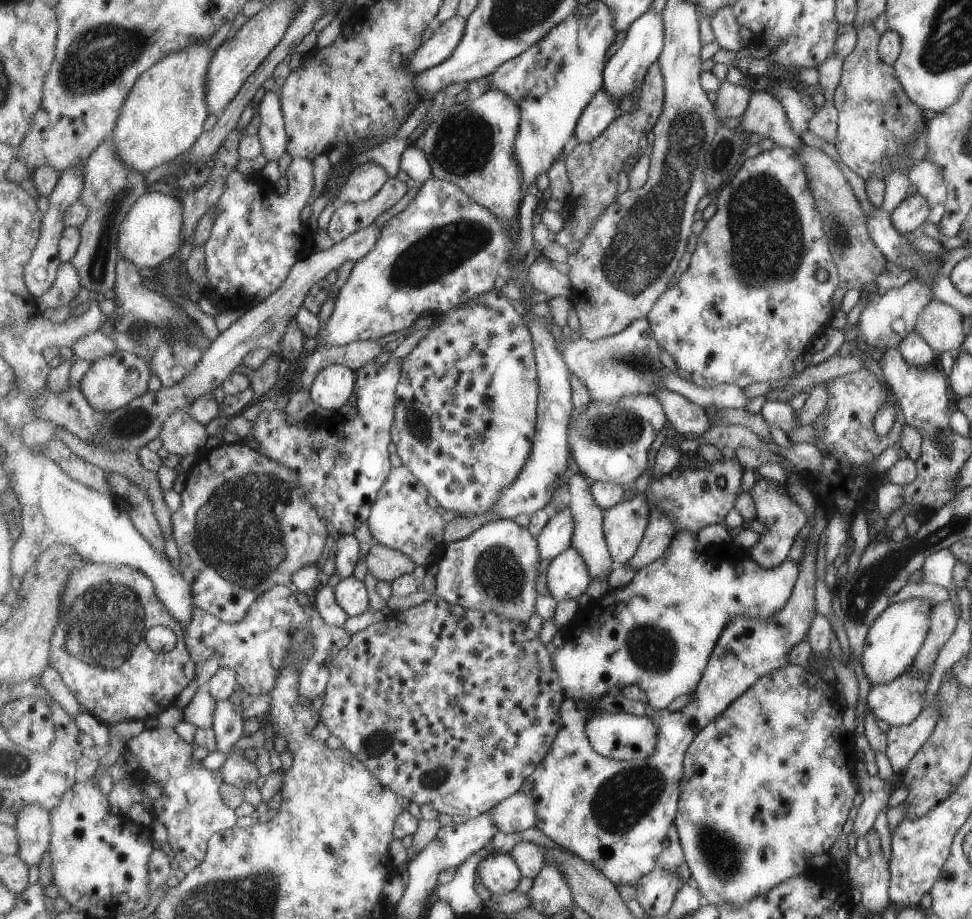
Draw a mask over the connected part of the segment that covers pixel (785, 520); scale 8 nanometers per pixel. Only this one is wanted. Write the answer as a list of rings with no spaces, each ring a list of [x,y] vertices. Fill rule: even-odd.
[[[761,477],[750,491],[756,508],[756,518],[765,524],[767,530],[761,535],[758,543],[749,548],[749,551],[750,555],[766,569],[778,567],[788,559],[793,538],[797,530],[801,530],[801,526],[805,524],[803,510],[795,504],[795,500],[791,500],[789,493],[778,487],[778,484],[781,483]]]

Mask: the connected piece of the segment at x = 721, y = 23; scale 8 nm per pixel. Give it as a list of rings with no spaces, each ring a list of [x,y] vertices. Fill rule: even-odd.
[[[732,5],[723,7],[712,16],[711,27],[722,48],[737,52],[748,46],[741,36],[743,26],[738,24]]]

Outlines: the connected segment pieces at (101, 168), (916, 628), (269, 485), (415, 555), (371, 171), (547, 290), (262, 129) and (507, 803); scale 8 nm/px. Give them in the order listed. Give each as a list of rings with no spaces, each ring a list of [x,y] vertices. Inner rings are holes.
[[[113,139],[103,141],[86,162],[86,175],[80,201],[88,206],[89,216],[80,226],[82,241],[72,258],[79,269],[82,286],[101,294],[106,288],[114,288],[117,265],[120,259],[120,226],[133,205],[149,190],[146,175],[133,170],[116,153]]]
[[[919,597],[889,603],[870,624],[859,660],[870,686],[893,681],[898,674],[913,666],[930,628],[930,608],[933,605]]]
[[[246,442],[225,443],[218,446],[214,451],[201,453],[201,456],[192,464],[187,474],[187,482],[184,490],[181,492],[182,505],[176,510],[171,518],[173,520],[173,537],[177,542],[177,548],[180,556],[179,569],[183,573],[185,580],[192,586],[194,605],[205,609],[214,614],[223,622],[232,625],[239,624],[250,611],[254,602],[266,593],[272,586],[293,582],[292,578],[299,569],[307,565],[317,565],[323,552],[328,551],[332,544],[325,521],[319,518],[317,508],[307,498],[307,493],[302,489],[298,481],[298,474],[292,471],[287,465],[269,458],[259,450],[249,448]]]
[[[401,465],[391,471],[383,488],[379,491],[368,518],[371,536],[377,543],[400,550],[410,556],[419,566],[425,568],[438,564],[446,551],[444,537],[446,527],[443,516],[436,508],[427,504],[430,492],[407,466]]]
[[[367,161],[360,164],[350,174],[346,185],[332,202],[332,207],[369,200],[384,187],[389,179],[387,170],[377,162]]]
[[[548,258],[532,263],[529,276],[534,288],[539,292],[544,292],[550,298],[572,297],[570,276],[559,272]]]
[[[267,92],[267,96],[261,102],[261,113],[258,131],[256,135],[262,140],[263,156],[267,160],[281,158],[288,152],[288,134],[282,109],[282,95],[280,92]]]
[[[521,791],[500,802],[489,814],[498,831],[507,834],[523,832],[537,824],[536,802]]]

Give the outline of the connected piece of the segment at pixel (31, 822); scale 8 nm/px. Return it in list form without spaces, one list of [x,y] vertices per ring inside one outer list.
[[[29,803],[14,820],[20,840],[20,857],[29,866],[39,866],[45,852],[50,850],[51,813],[51,809],[42,804]]]

